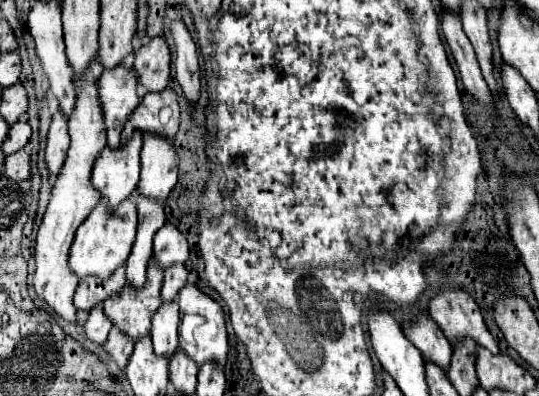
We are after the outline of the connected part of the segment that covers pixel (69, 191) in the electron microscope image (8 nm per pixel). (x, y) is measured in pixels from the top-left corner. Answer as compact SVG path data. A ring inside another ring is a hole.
M98 61L88 69L88 77L82 79L82 85L78 87L78 99L72 113L72 119L68 121L70 131L70 149L66 163L52 187L52 197L46 207L44 219L40 223L38 235L36 235L36 273L34 273L34 291L40 301L46 301L50 309L66 323L76 323L76 307L72 305L74 291L78 287L76 277L68 269L68 251L74 241L74 233L78 225L90 215L90 211L98 205L100 195L90 185L90 173L96 157L106 147L106 135L104 135L104 121L102 121L102 109L98 103L96 93L96 81L102 75L102 67Z

